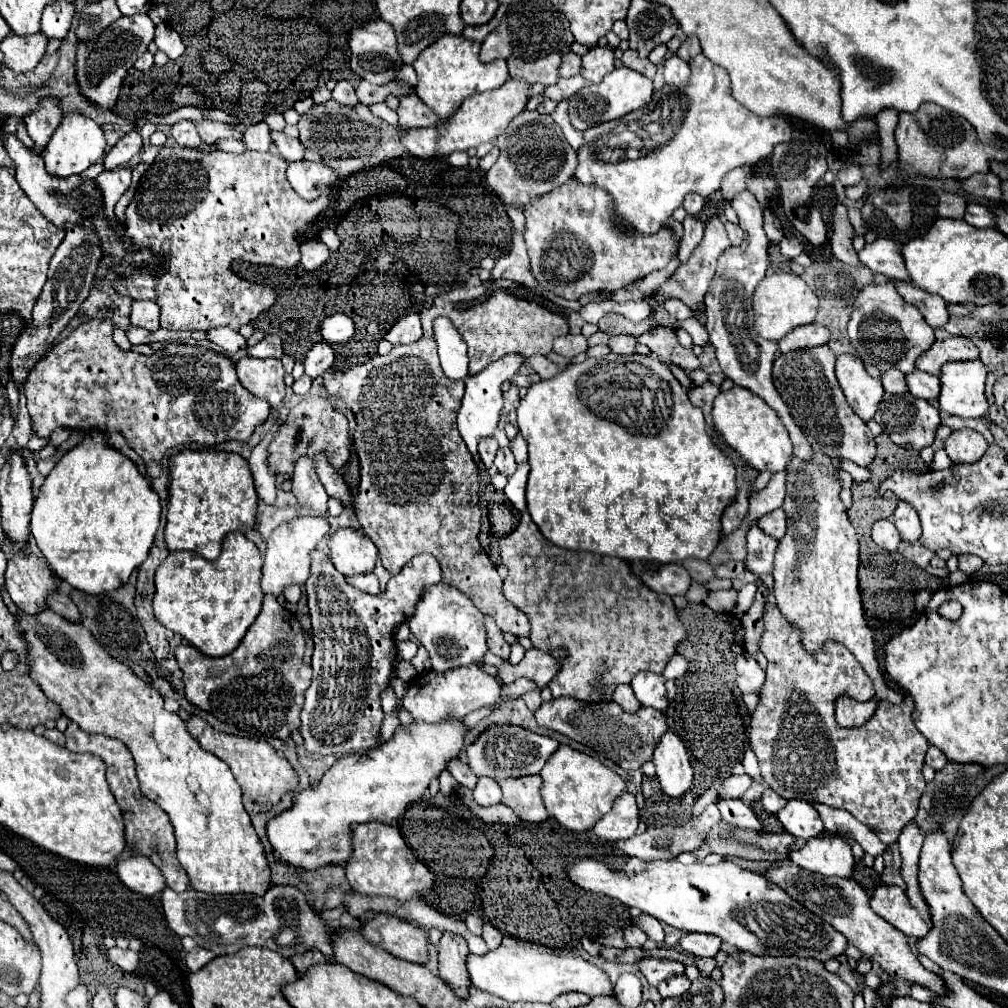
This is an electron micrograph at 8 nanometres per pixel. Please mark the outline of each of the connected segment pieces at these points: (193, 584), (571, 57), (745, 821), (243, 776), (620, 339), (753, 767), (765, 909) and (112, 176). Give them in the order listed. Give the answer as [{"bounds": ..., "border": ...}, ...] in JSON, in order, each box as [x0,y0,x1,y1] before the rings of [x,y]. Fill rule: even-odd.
[{"bounds":[155,532,263,656],"border":[[[241,532],[225,536],[223,552],[213,562],[187,550],[169,552],[155,572],[155,618],[165,628],[181,634],[203,654],[227,656],[239,646],[247,628],[255,622],[261,610],[261,566],[263,558],[259,548]]]},{"bounds":[561,52,581,78],"border":[[[569,52],[569,54],[565,54],[563,56],[563,62],[561,62],[561,76],[563,78],[569,78],[569,76],[575,76],[575,74],[579,74],[579,70],[581,70],[581,56],[577,56],[577,54],[573,54],[573,52]]]},{"bounds":[717,800,767,832],"border":[[[721,800],[717,802],[717,806],[723,816],[723,822],[739,828],[755,828],[757,831],[767,832],[765,827],[759,824],[753,810],[745,806],[741,800]]]},{"bounds":[185,714,299,814],"border":[[[189,714],[189,718],[185,720],[185,726],[187,726],[187,732],[207,752],[213,752],[217,758],[221,758],[225,764],[229,764],[237,784],[241,786],[243,804],[249,814],[269,810],[271,806],[275,806],[279,802],[279,798],[287,790],[293,790],[297,786],[299,778],[297,778],[295,770],[291,768],[291,764],[287,762],[287,758],[283,754],[279,754],[273,746],[269,746],[265,740],[249,740],[249,738],[239,738],[239,736],[217,732],[203,718],[199,718],[195,714]]]},{"bounds":[609,334,637,354],"border":[[[621,334],[621,336],[613,336],[609,340],[609,346],[615,354],[635,354],[635,344],[637,338],[629,336],[629,334]]]},{"bounds":[743,747,761,780],"border":[[[748,747],[745,751],[743,766],[745,766],[745,772],[747,772],[753,780],[761,780],[761,774],[759,774],[759,764],[757,764],[757,756],[753,754],[753,750],[751,750],[750,747]]]},{"bounds":[567,858,847,962],"border":[[[585,858],[573,864],[567,872],[569,878],[585,890],[617,898],[619,902],[639,908],[673,928],[719,936],[723,942],[741,952],[757,956],[793,954],[797,958],[801,956],[827,962],[847,950],[845,936],[831,924],[817,920],[809,910],[801,908],[789,898],[789,894],[785,894],[785,890],[779,890],[779,886],[769,882],[765,876],[743,870],[731,862],[719,862],[715,866],[685,866],[675,860],[653,860],[647,862],[645,872],[625,876],[619,870],[607,868],[603,862]]]},{"bounds":[95,168,133,226],"border":[[[117,168],[117,170],[111,170],[111,172],[101,172],[95,178],[95,186],[101,190],[103,200],[105,200],[107,220],[113,226],[117,226],[116,215],[114,213],[115,204],[121,198],[121,194],[129,188],[129,184],[131,184],[131,172],[133,172],[131,168]]]}]

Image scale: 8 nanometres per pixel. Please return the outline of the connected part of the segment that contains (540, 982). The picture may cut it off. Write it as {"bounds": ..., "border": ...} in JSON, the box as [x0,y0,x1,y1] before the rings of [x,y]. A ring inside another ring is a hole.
{"bounds":[467,946,613,1004],"border":[[[499,946],[483,956],[469,954],[467,970],[469,970],[469,980],[475,988],[485,990],[489,994],[497,994],[499,998],[505,998],[509,1002],[529,1000],[529,1002],[549,1004],[553,998],[567,992],[583,992],[589,998],[613,992],[607,974],[579,956],[541,954],[537,950],[519,946]]]}

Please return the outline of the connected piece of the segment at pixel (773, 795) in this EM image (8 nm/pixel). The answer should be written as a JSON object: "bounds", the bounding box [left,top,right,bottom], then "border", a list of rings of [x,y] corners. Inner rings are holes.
{"bounds":[761,788,785,814],"border":[[[765,788],[763,796],[761,796],[761,804],[767,812],[775,814],[781,810],[781,806],[785,806],[785,798],[781,798],[773,788]]]}

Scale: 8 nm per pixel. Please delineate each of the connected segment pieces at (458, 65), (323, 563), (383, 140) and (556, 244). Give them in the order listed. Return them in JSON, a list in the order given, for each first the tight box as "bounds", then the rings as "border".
[{"bounds":[413,34,509,122],"border":[[[445,34],[443,38],[427,46],[419,54],[419,58],[413,62],[413,68],[417,70],[415,94],[439,116],[439,122],[449,122],[449,118],[457,112],[457,108],[467,96],[499,88],[509,78],[505,60],[481,64],[479,44],[463,36],[453,36],[453,34]]]},{"bounds":[301,552,439,756],"border":[[[311,552],[311,576],[305,582],[305,592],[309,600],[309,616],[313,624],[313,680],[305,692],[305,706],[301,710],[301,734],[305,740],[305,748],[311,754],[335,754],[345,756],[349,752],[361,752],[375,748],[379,744],[379,728],[383,720],[381,710],[381,692],[387,688],[389,678],[393,674],[393,662],[397,658],[393,632],[399,624],[407,622],[413,616],[421,594],[429,586],[435,586],[439,580],[439,562],[431,554],[413,556],[407,566],[389,580],[385,592],[371,596],[367,592],[357,590],[347,584],[345,578],[335,570],[331,558],[323,552]]]},{"bounds":[297,100,405,176],"border":[[[333,100],[319,106],[315,104],[307,114],[299,118],[297,126],[299,126],[301,144],[317,152],[323,158],[323,162],[331,166],[339,176],[351,176],[355,172],[371,168],[371,162],[377,158],[391,160],[391,158],[399,158],[405,152],[397,128],[373,116],[369,106],[361,102],[357,106],[341,106]]]},{"bounds":[525,178,679,300],"border":[[[571,178],[571,182],[563,184],[561,188],[551,190],[549,194],[533,200],[529,210],[525,210],[525,216],[527,216],[525,242],[527,242],[527,252],[531,258],[531,268],[535,278],[553,294],[565,300],[577,300],[579,296],[589,292],[615,292],[619,288],[633,284],[635,280],[641,280],[643,276],[655,270],[663,270],[675,258],[679,244],[669,226],[661,228],[653,236],[623,238],[617,230],[613,230],[611,208],[613,208],[613,200],[603,188],[581,186],[575,178]]]}]

